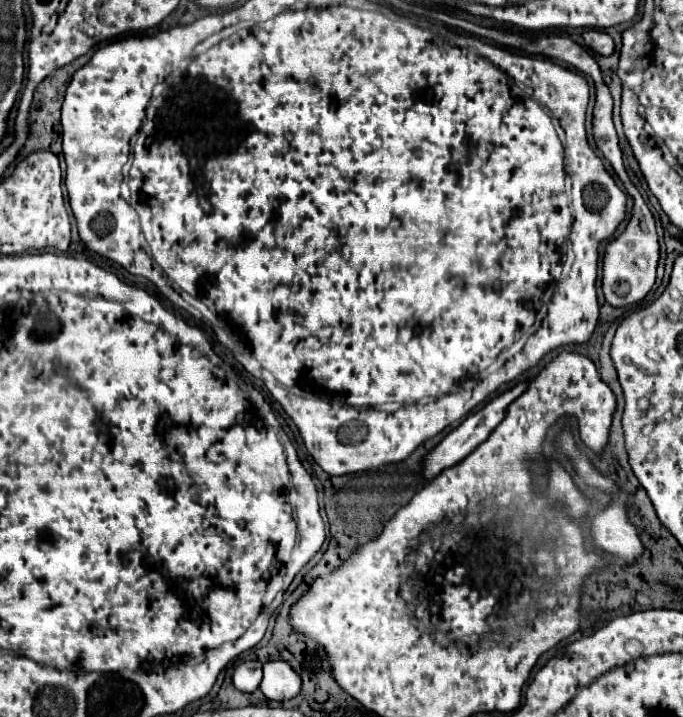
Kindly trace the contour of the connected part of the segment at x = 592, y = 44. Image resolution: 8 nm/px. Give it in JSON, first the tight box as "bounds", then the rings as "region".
{"bounds":[584,29,614,55],"region":[[[588,29],[584,31],[584,43],[588,49],[592,49],[598,55],[612,55],[614,53],[614,41],[608,33],[598,31],[598,29]]]}

